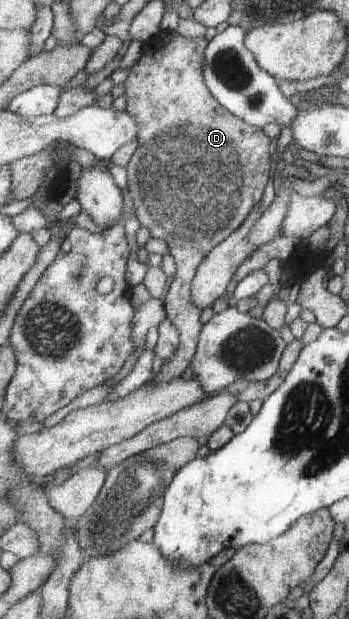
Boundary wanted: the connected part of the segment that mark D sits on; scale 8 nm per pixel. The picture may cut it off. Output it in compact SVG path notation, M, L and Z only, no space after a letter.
M180 34L165 35L163 39L169 37L170 41L159 45L159 37L155 37L151 43L145 43L143 47L143 54L145 57L141 57L139 61L131 67L129 70L129 75L124 81L126 88L126 97L128 100L128 110L127 112L137 121L139 125L139 131L137 131L137 143L139 143L140 148L136 150L134 159L130 162L130 165L126 168L128 173L128 189L130 191L131 197L133 198L133 203L135 204L135 217L139 219L139 222L150 231L150 234L153 238L159 238L164 240L170 249L170 254L176 260L178 269L176 270L174 280L170 285L170 289L164 298L165 310L168 316L168 319L177 327L177 330L180 332L180 345L177 349L177 353L171 362L164 362L161 371L154 376L154 379L157 384L165 384L166 382L172 381L174 378L181 378L183 373L189 369L189 366L193 364L193 359L196 357L196 352L198 349L198 344L200 343L200 336L204 323L201 322L201 309L197 305L193 304L192 301L192 282L196 277L198 268L201 266L201 263L207 258L207 255L220 245L229 235L232 235L243 223L247 220L247 217L251 214L251 211L264 199L264 194L266 188L269 184L269 179L271 180L271 167L273 167L273 161L271 161L271 137L265 135L265 131L259 128L258 126L253 126L247 124L243 119L240 119L239 116L235 116L231 111L228 111L215 96L212 95L212 92L209 90L209 87L204 79L204 65L201 63L203 58L206 57L206 48L209 46L209 42L205 37L192 39L185 38Z

